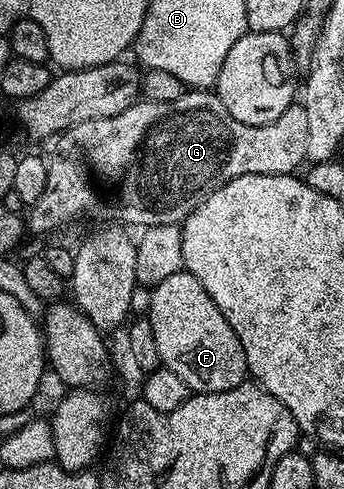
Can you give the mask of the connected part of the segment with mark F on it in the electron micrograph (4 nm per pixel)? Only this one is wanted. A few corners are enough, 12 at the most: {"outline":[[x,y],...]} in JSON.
{"outline":[[186,269],[145,316],[162,369],[188,391],[248,377],[237,332]]}

